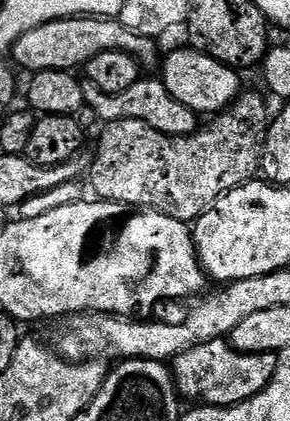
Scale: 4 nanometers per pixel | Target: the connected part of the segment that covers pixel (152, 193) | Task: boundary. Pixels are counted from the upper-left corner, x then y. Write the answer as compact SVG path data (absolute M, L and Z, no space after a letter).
M241 93L240 97L232 103L231 107L213 117L208 127L198 128L193 134L183 134L182 136L164 135L162 132L150 128L150 125L143 123L142 120L118 120L117 122L107 123L103 127L104 131L100 134L100 139L96 142L96 155L92 158L92 166L90 162L90 174L92 170L92 190L97 199L105 202L121 202L126 208L143 208L145 210L157 210L166 216L170 216L179 222L195 223L196 219L209 210L212 205L222 197L226 192L230 192L234 188L244 185L245 182L251 182L257 177L256 169L261 166L262 159L266 154L266 143L268 140L268 127L270 125L270 113L268 114L268 106L264 103L264 98L260 94Z

